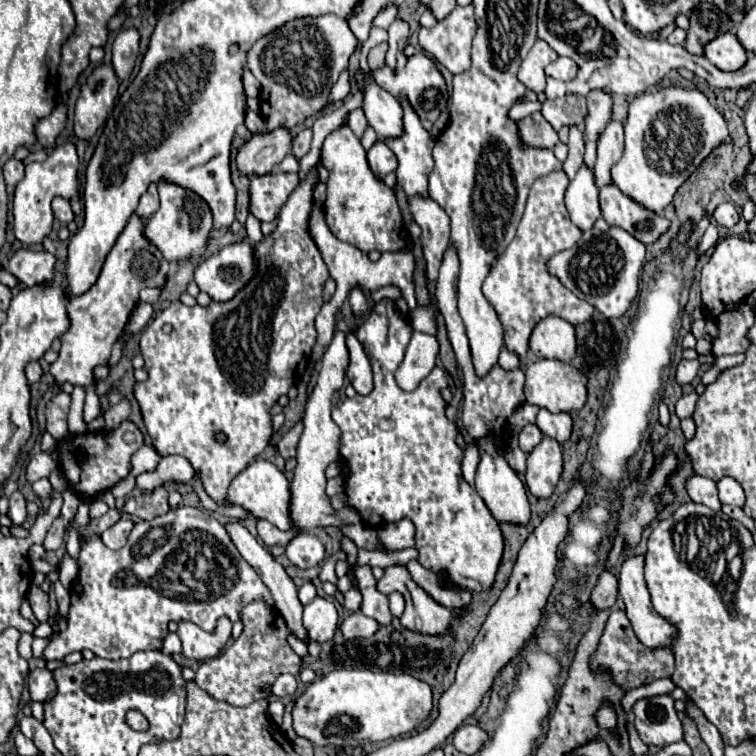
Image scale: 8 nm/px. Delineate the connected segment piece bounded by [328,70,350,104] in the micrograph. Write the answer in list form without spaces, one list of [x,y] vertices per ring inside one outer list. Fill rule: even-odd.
[[[344,70],[342,76],[340,76],[340,80],[334,84],[334,88],[330,92],[328,104],[336,104],[336,102],[344,100],[348,96],[348,92],[350,92],[350,74],[348,74],[348,70]]]

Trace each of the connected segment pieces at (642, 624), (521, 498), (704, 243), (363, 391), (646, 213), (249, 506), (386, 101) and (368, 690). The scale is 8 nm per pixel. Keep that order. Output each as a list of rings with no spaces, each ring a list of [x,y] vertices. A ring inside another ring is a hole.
[[[636,554],[636,556],[630,556],[624,560],[622,564],[622,570],[620,570],[620,576],[618,576],[618,592],[626,604],[626,616],[636,632],[636,636],[640,638],[642,644],[650,646],[650,648],[656,648],[656,646],[670,646],[676,630],[656,614],[652,602],[650,602],[650,594],[648,594],[648,588],[646,588],[646,582],[644,582],[644,556]]]
[[[486,434],[484,438],[480,438],[476,442],[476,448],[478,448],[478,454],[480,454],[480,462],[478,462],[478,470],[476,470],[474,488],[480,494],[480,498],[486,502],[486,506],[490,508],[492,516],[498,522],[528,524],[528,520],[530,520],[530,504],[528,504],[528,498],[526,498],[526,488],[524,488],[522,480],[518,478],[518,474],[504,460],[504,456],[502,456],[500,448],[496,446],[494,438],[490,434]]]
[[[714,224],[708,226],[708,230],[704,232],[704,238],[698,244],[698,256],[704,256],[712,246],[716,246],[718,242],[718,230],[714,230]]]
[[[338,324],[340,330],[346,332],[346,346],[350,352],[350,364],[346,370],[346,378],[350,380],[350,384],[354,386],[354,390],[360,396],[368,396],[372,392],[372,370],[370,370],[370,362],[368,356],[362,348],[362,344],[358,342],[358,338],[352,334],[352,330],[348,330],[348,324]]]
[[[614,184],[600,188],[600,208],[602,218],[608,220],[608,224],[624,228],[646,246],[654,244],[670,228],[668,218],[640,206]]]
[[[254,460],[252,464],[248,464],[248,468],[244,468],[244,472],[240,472],[240,476],[236,476],[232,480],[232,484],[228,488],[228,500],[232,500],[232,504],[246,508],[256,518],[264,518],[264,520],[272,522],[280,530],[294,528],[294,522],[290,518],[290,508],[288,508],[290,506],[290,482],[268,460]]]
[[[356,70],[354,82],[362,92],[362,110],[368,124],[376,130],[380,138],[394,138],[402,132],[402,108],[398,98],[380,88],[370,72]]]
[[[334,670],[314,680],[296,700],[294,732],[308,738],[316,746],[356,746],[358,742],[382,742],[398,738],[418,728],[432,712],[432,688],[428,682],[410,674],[394,674],[390,670]]]

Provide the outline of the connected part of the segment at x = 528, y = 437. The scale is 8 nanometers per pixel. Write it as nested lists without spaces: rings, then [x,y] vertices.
[[[536,424],[524,426],[524,428],[520,430],[520,434],[518,434],[518,444],[520,444],[522,452],[526,452],[526,454],[528,454],[540,440],[542,440],[542,432],[540,432],[540,428],[538,428]]]

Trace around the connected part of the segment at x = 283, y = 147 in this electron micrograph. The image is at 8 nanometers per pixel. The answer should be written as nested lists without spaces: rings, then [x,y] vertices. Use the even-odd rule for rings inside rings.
[[[288,128],[252,134],[236,154],[236,168],[242,176],[270,174],[292,150],[292,134]]]

